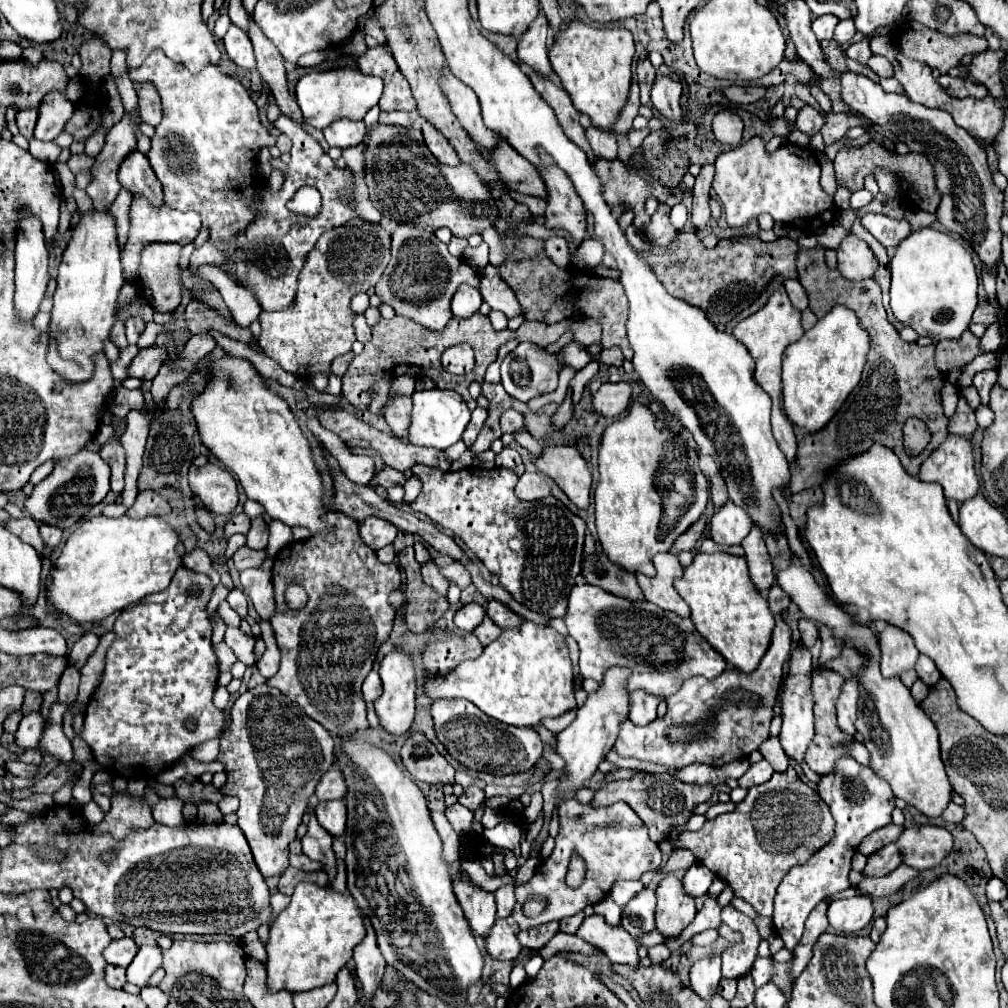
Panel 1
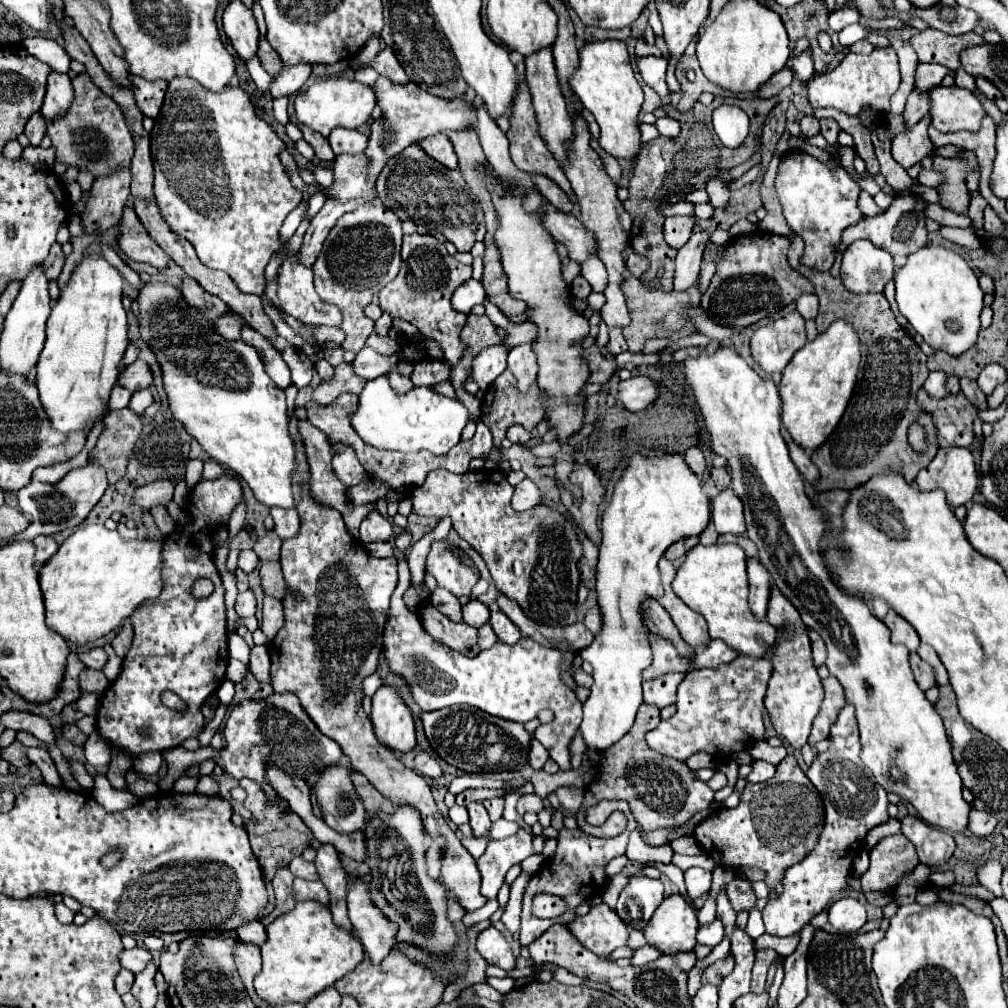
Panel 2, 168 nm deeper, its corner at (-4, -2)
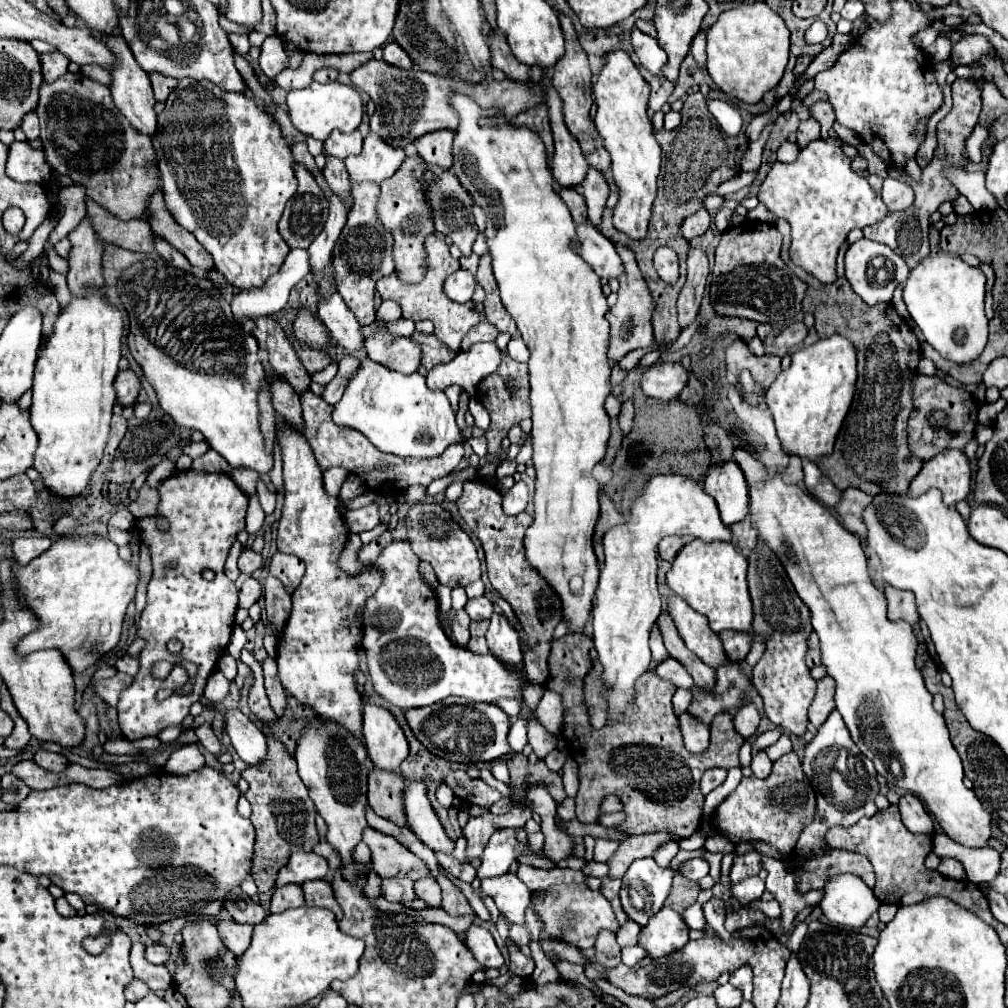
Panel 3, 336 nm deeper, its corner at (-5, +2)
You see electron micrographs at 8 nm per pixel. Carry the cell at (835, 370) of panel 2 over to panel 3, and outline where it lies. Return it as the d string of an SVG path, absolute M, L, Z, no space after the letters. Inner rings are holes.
M830 335L826 339L816 341L810 347L804 347L792 355L792 363L786 371L782 371L776 381L766 391L766 405L774 415L776 431L782 441L782 447L788 453L794 453L798 457L816 461L826 453L832 453L836 435L842 427L842 421L850 409L852 397L856 391L856 349L844 335Z

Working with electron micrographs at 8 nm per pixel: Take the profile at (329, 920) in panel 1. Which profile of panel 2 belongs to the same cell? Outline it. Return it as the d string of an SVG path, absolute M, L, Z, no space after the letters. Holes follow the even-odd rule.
M303 901L297 903L293 911L279 915L271 925L267 925L267 939L261 945L261 961L263 969L255 977L255 991L263 1001L267 1001L269 1005L283 1005L289 1001L307 1003L317 993L325 991L335 981L351 973L363 961L363 945L355 933L343 931L333 923L329 907L313 901Z

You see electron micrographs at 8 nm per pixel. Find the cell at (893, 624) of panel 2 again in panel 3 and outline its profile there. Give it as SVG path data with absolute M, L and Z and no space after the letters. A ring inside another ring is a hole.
M886 587L886 599L888 599L888 619L890 621L906 621L912 627L918 625L920 617L914 605L914 595L910 591L898 591L894 587Z

